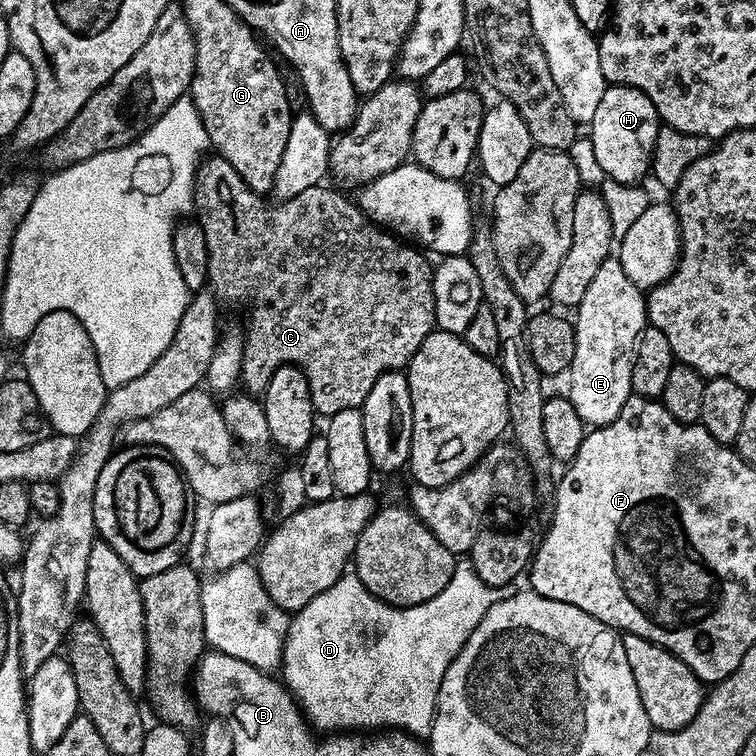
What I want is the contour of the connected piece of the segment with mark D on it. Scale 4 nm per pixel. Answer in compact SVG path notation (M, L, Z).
M468 562L457 563L442 594L434 594L434 598L409 608L395 608L370 594L355 574L342 575L330 590L322 590L318 598L310 598L310 602L289 619L284 653L280 659L280 668L284 672L282 683L295 697L300 711L317 733L399 730L417 738L431 737L438 690L450 662L454 662L474 626L482 622L486 610L505 595L505 589L486 586Z

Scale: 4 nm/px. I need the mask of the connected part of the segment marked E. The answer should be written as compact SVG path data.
M609 258L598 266L598 274L590 281L582 302L574 310L576 349L567 373L566 395L574 402L574 410L585 425L599 426L614 422L626 406L632 390L632 363L636 344L646 327L646 296L642 289L622 270L619 259Z

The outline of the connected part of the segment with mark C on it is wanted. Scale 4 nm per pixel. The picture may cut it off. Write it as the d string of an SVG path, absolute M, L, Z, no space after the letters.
M208 154L196 166L192 207L196 223L202 226L202 234L206 234L208 284L211 291L217 301L224 303L225 300L228 304L248 304L248 328L246 327L242 370L240 371L240 380L248 387L245 389L252 394L263 394L270 378L274 378L274 370L278 370L284 364L294 364L306 374L306 382L310 386L310 398L317 413L327 418L338 414L338 410L360 408L366 394L370 394L370 386L378 382L383 372L403 369L418 350L418 346L422 346L424 339L436 328L436 315L434 314L434 286L432 285L434 268L431 263L428 265L424 261L423 254L425 253L419 247L397 238L391 231L381 228L379 224L373 224L355 199L347 200L342 193L324 187L323 183L319 183L310 186L297 197L267 204L264 201L267 199L261 193L250 190L250 186L242 182L238 170L234 170L234 166L226 162L226 158Z

